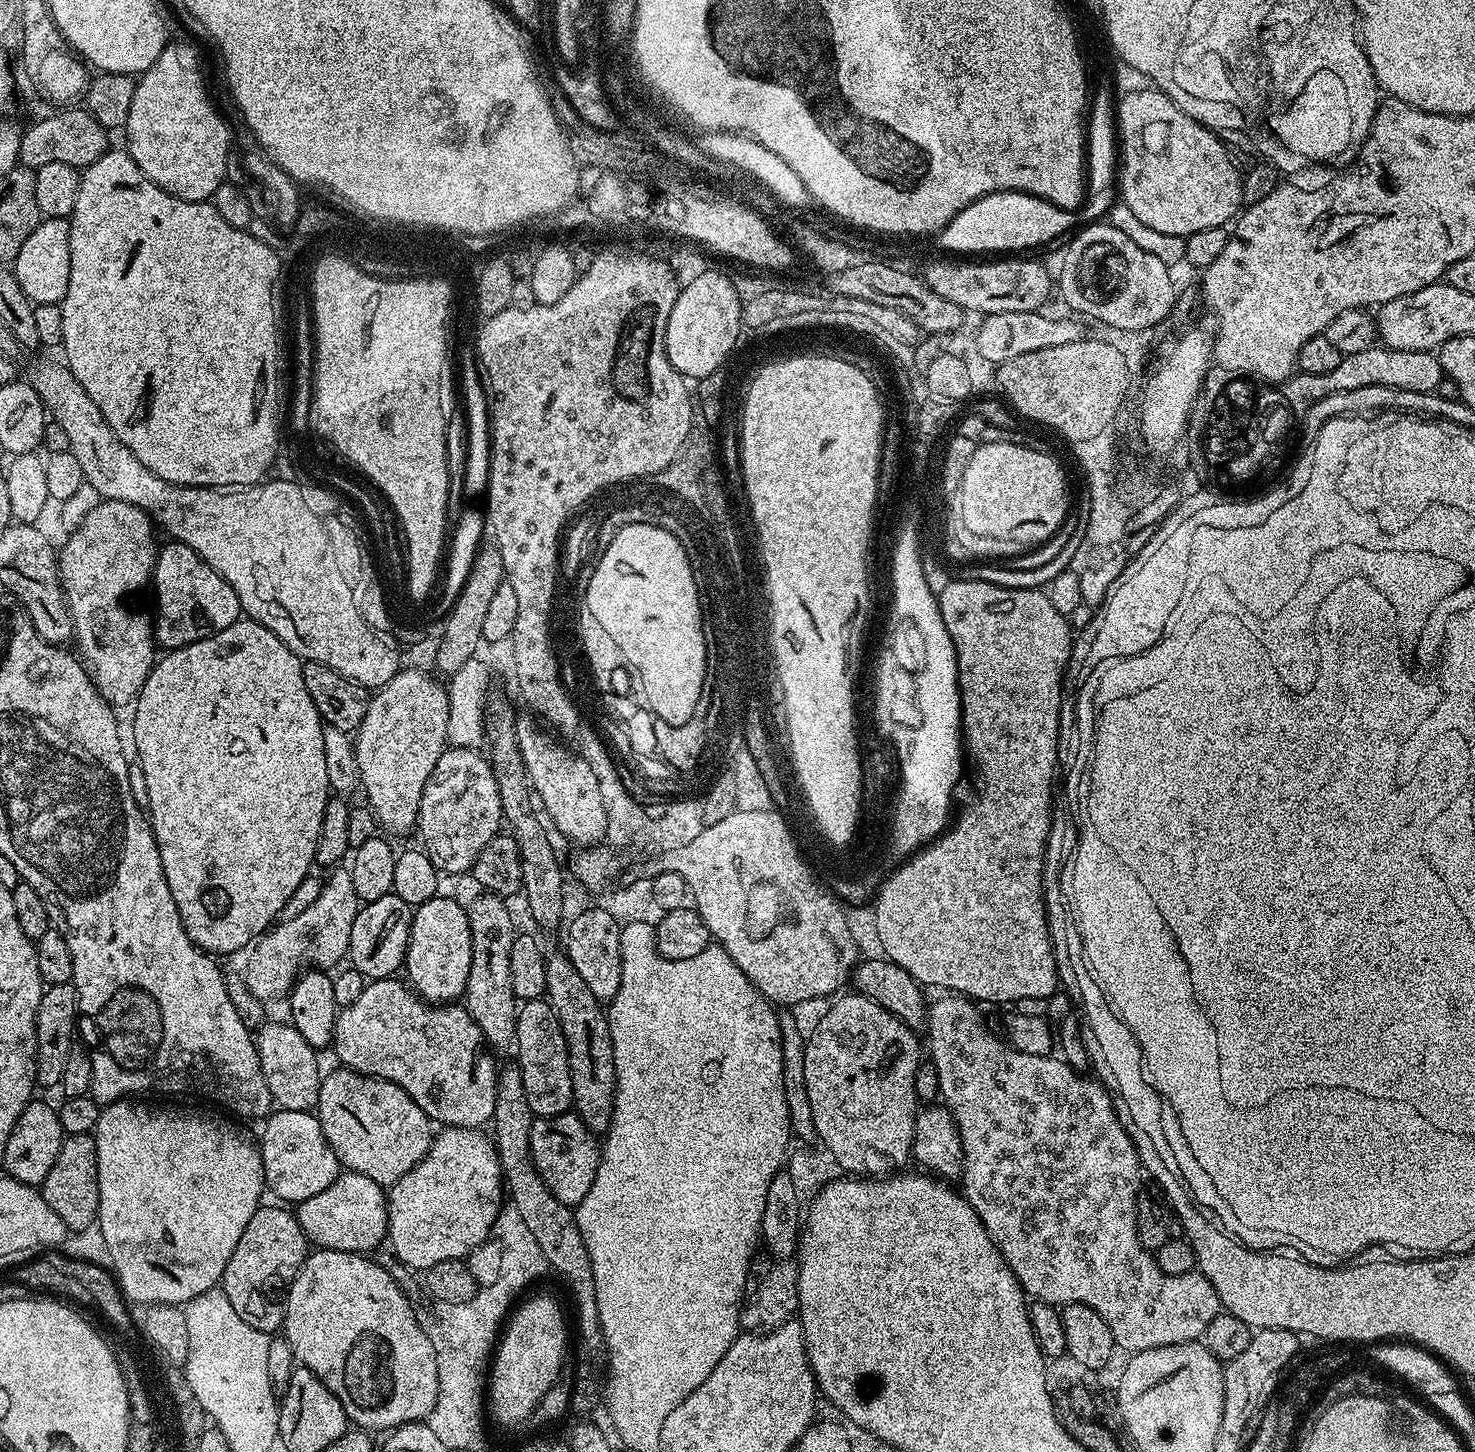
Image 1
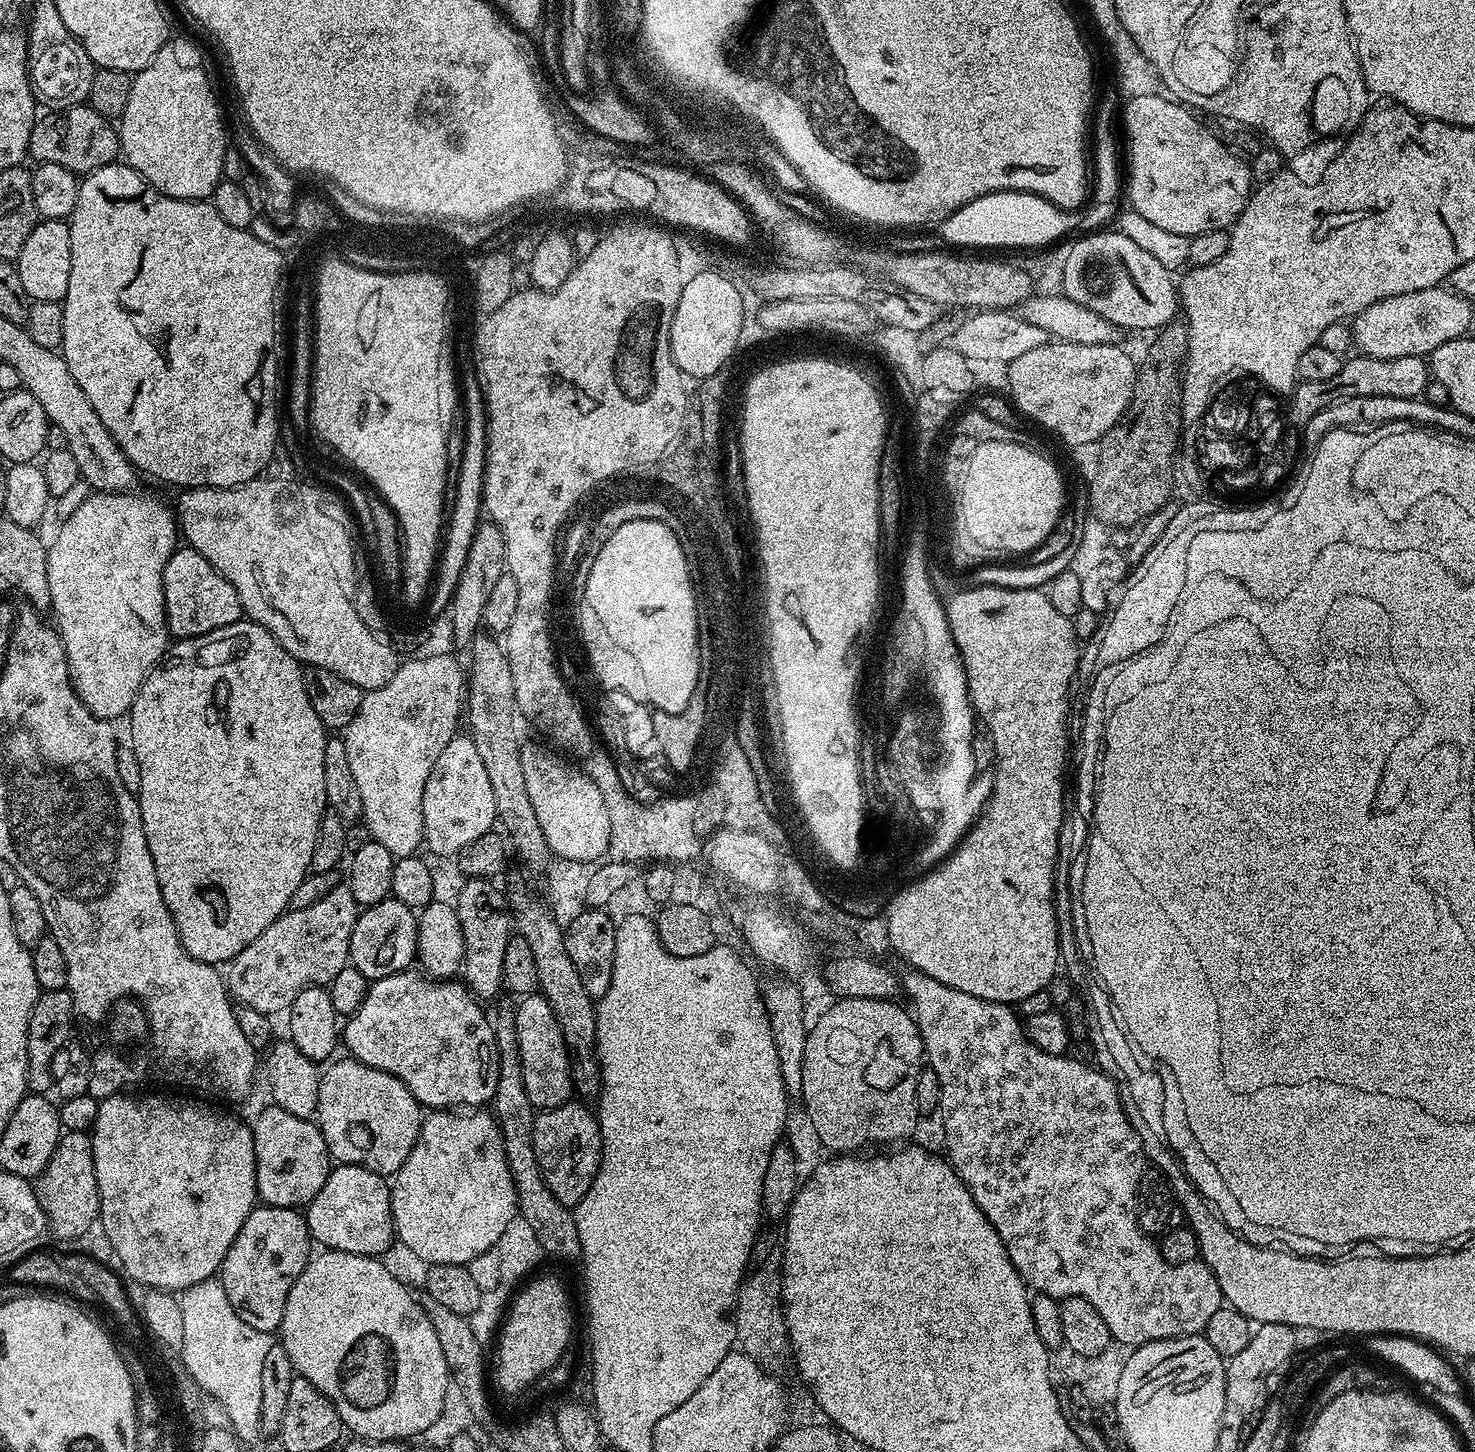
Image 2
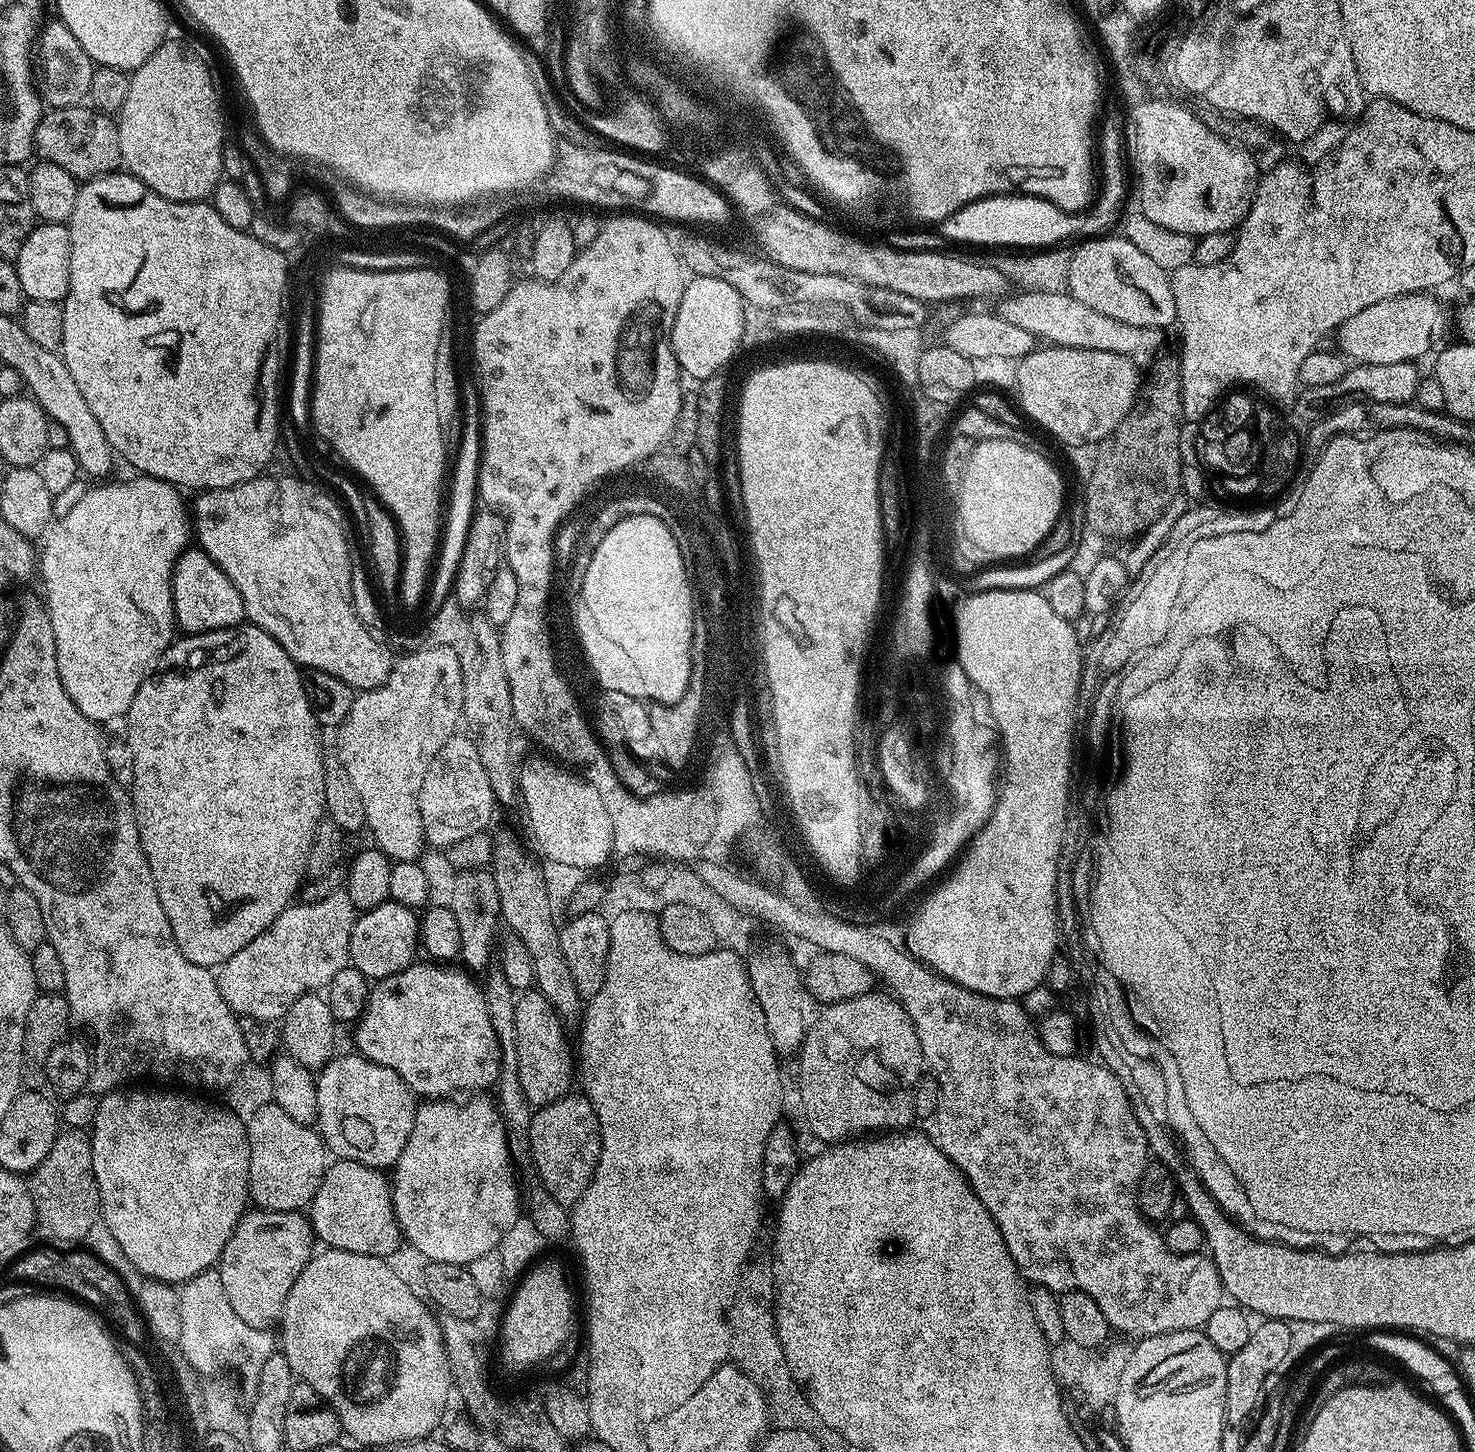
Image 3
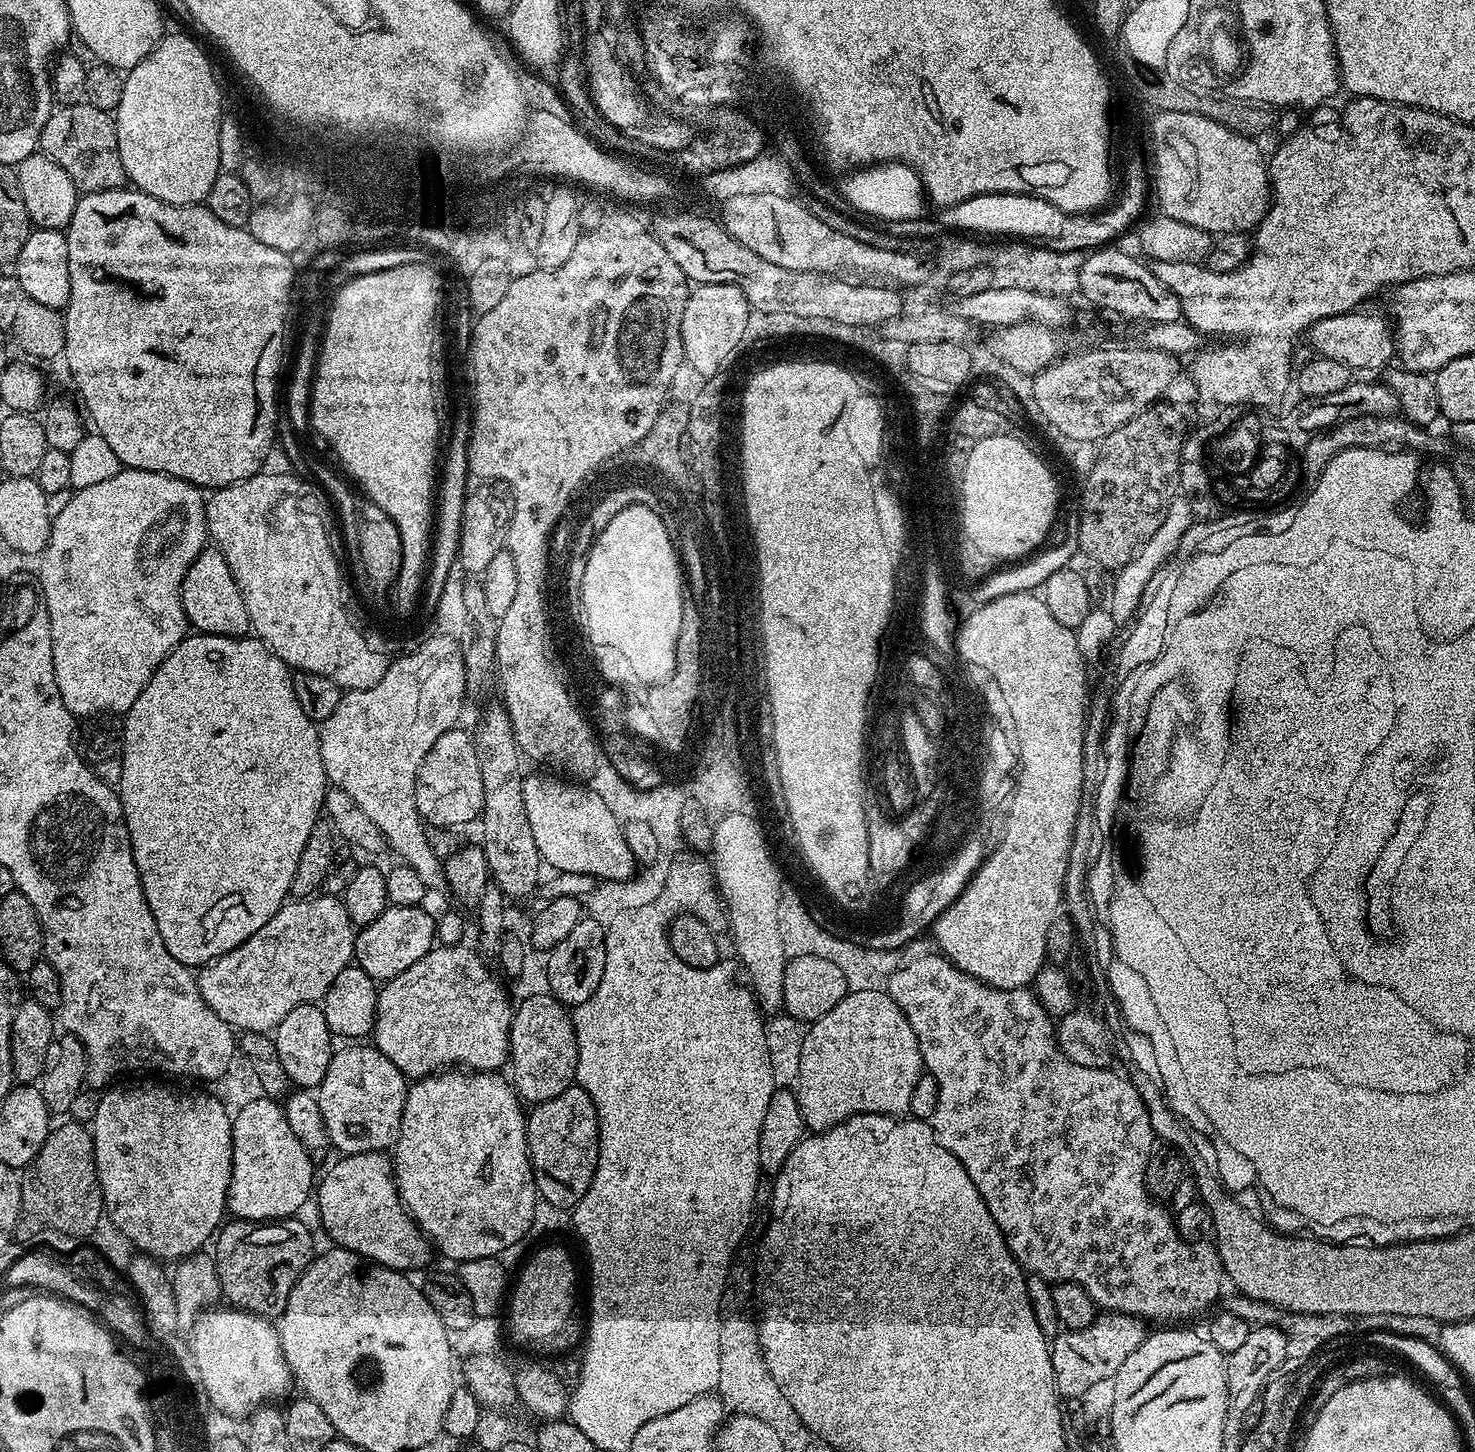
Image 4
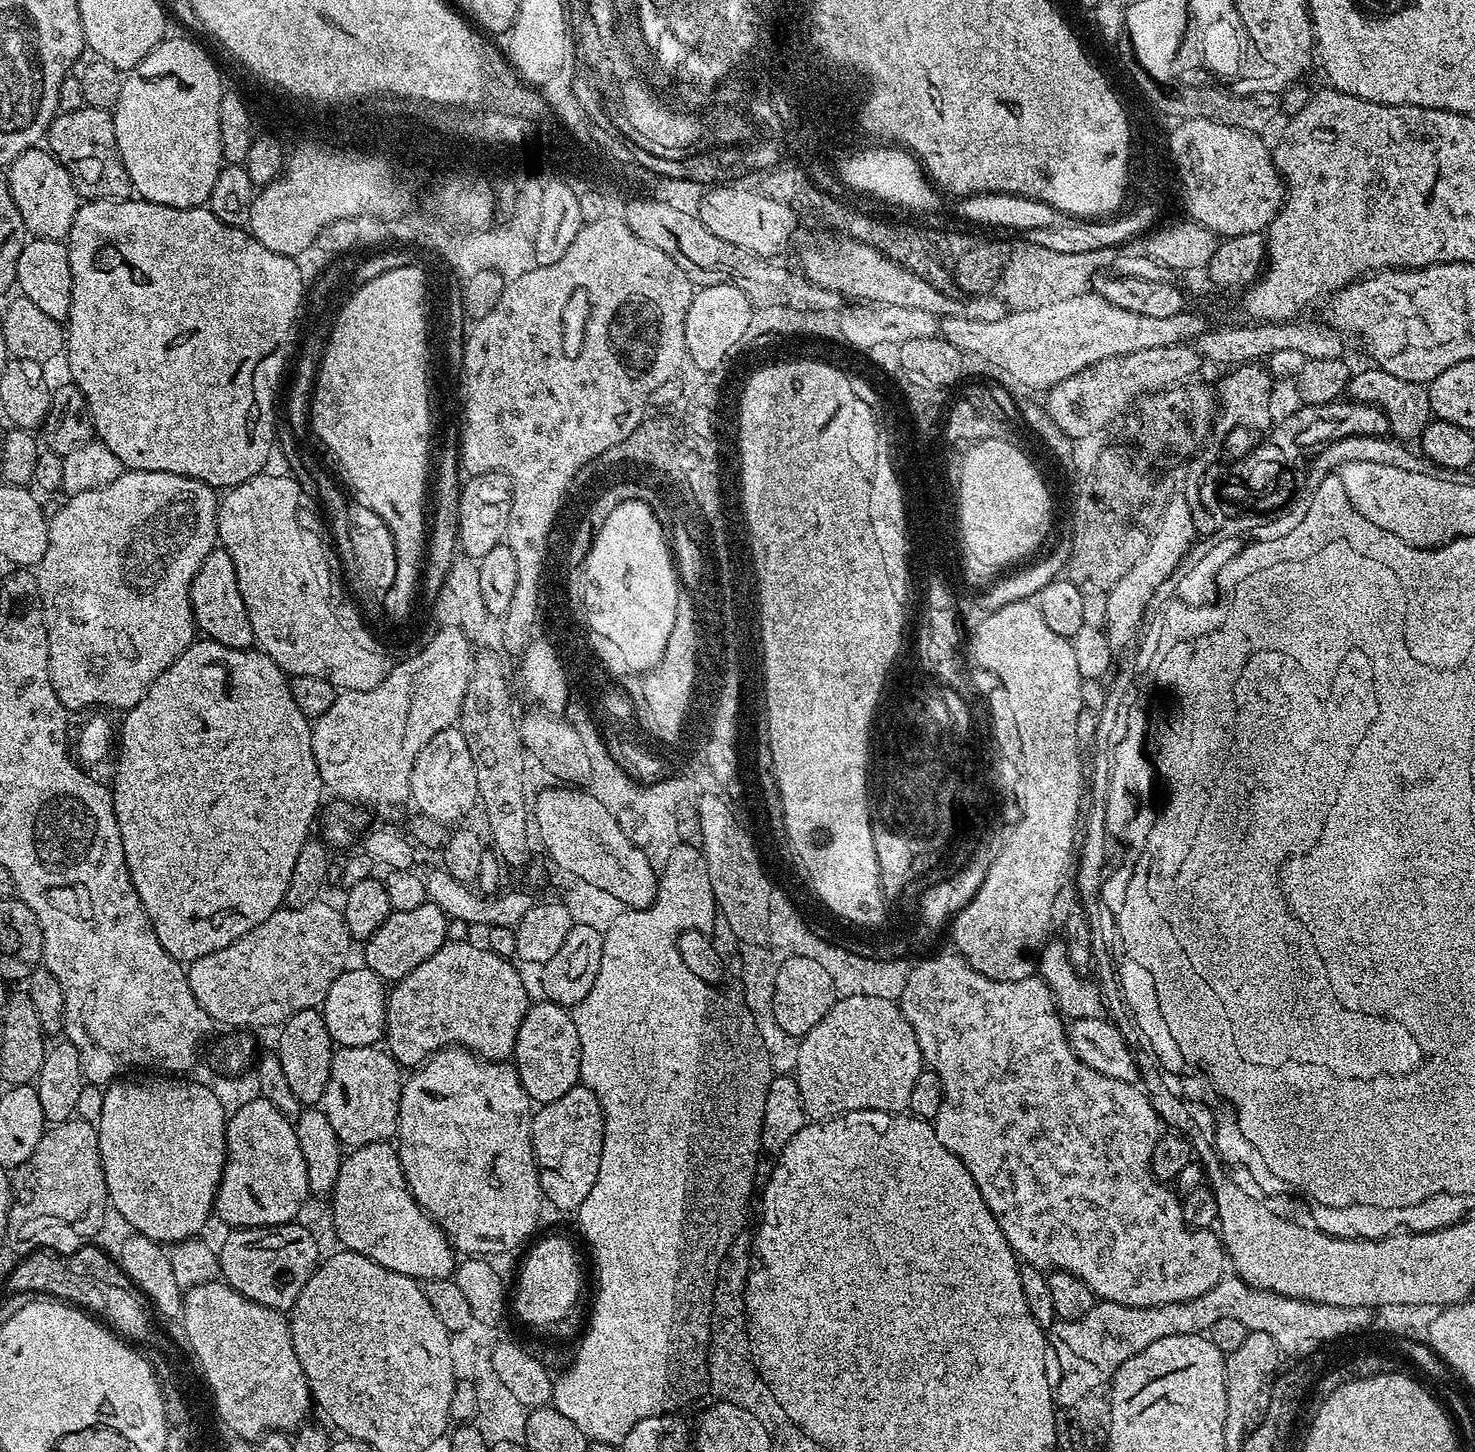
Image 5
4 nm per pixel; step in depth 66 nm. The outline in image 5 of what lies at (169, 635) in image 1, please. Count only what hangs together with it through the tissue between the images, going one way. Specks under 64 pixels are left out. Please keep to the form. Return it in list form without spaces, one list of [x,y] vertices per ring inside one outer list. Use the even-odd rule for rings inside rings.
[[[222,546],[213,548],[202,562],[192,583],[192,614],[196,618],[197,629],[207,639],[227,648],[251,649],[256,644],[254,630],[250,626],[250,614],[242,602],[242,590],[238,586],[238,574],[234,558]]]

